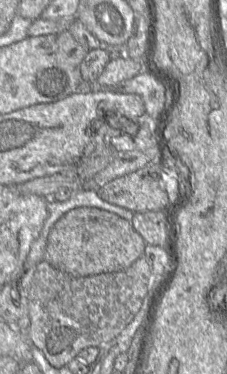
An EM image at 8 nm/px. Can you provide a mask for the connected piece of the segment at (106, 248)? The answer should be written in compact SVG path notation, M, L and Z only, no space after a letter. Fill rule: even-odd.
M77 207L65 213L51 229L44 260L75 277L117 272L144 255L146 242L130 221L96 207Z

